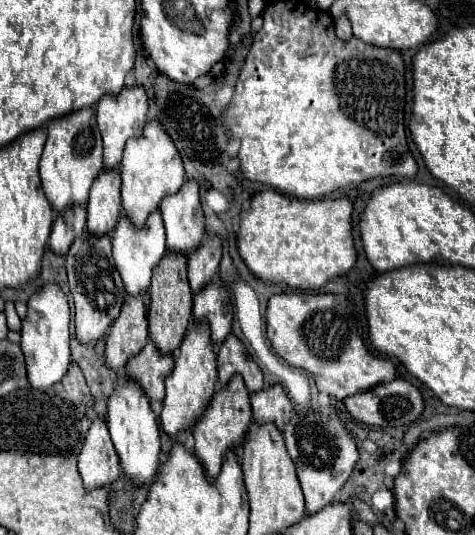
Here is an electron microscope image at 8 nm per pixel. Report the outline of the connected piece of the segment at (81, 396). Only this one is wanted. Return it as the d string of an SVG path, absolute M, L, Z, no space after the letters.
M73 360L69 364L67 374L63 376L61 382L57 382L53 386L53 390L59 396L63 396L65 400L69 400L69 402L73 402L77 406L89 406L91 408L91 404L93 404L93 396L89 392L89 386L85 382L85 376L83 376L81 368L77 366L77 362L73 362Z

